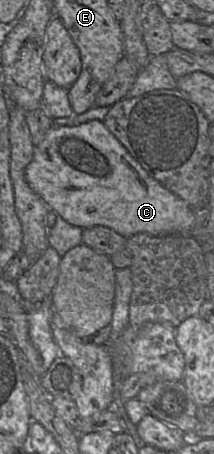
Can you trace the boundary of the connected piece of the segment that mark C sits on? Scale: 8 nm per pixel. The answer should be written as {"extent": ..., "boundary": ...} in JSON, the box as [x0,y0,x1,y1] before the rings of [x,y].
{"extent":[25,120,195,238],"boundary":[[[94,120],[77,126],[53,127],[44,139],[35,145],[33,158],[25,170],[25,178],[51,211],[83,230],[104,226],[129,238],[136,233],[152,236],[169,233],[189,234],[195,223],[192,207],[152,178],[108,130],[103,121]]]}

